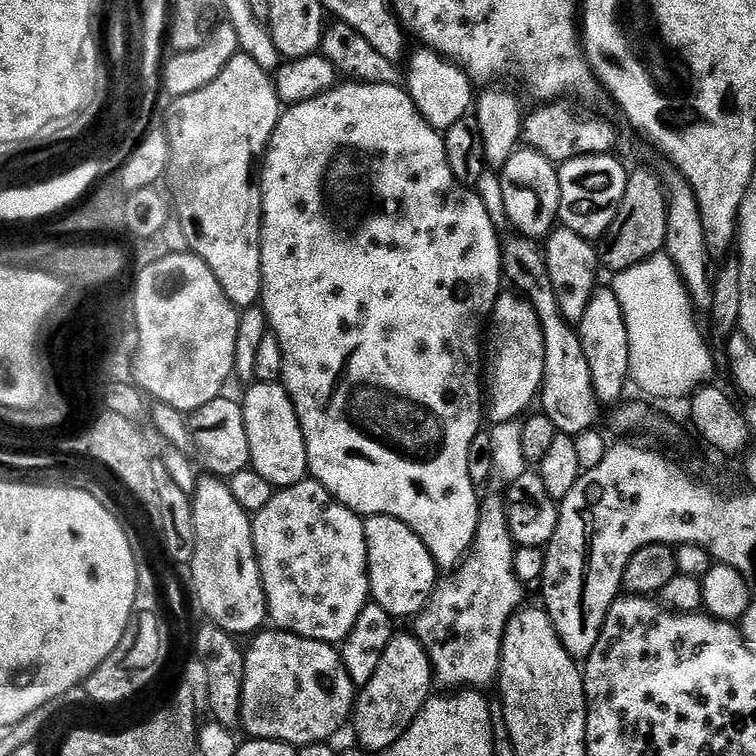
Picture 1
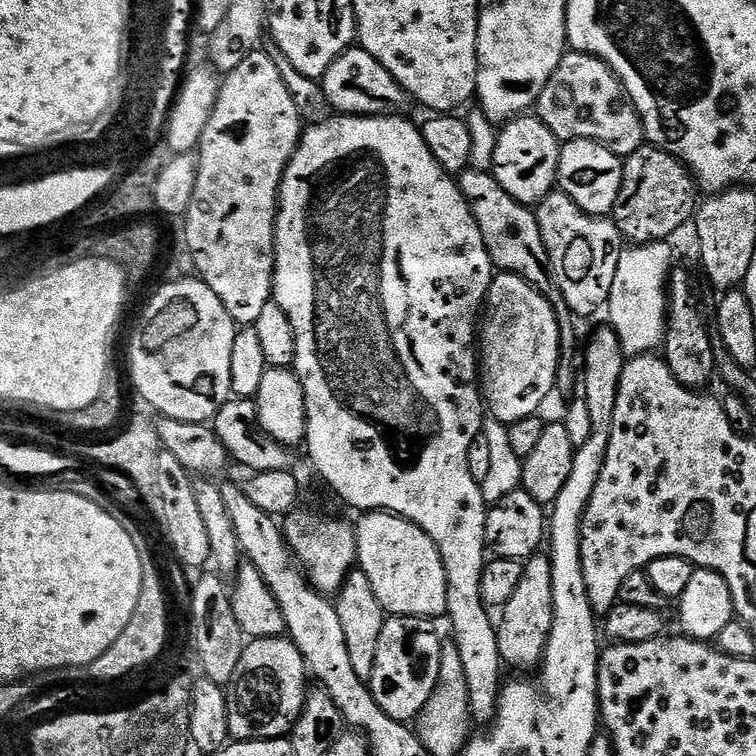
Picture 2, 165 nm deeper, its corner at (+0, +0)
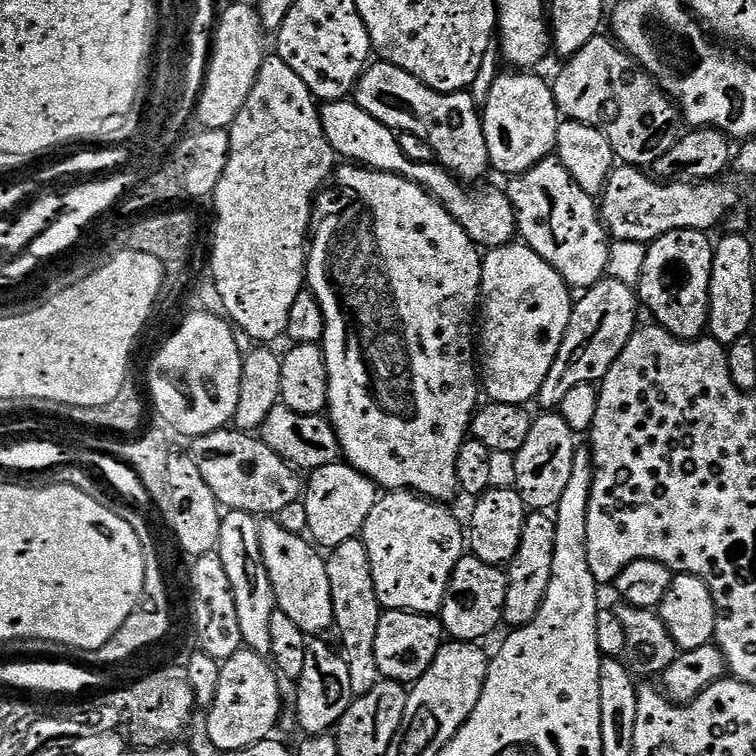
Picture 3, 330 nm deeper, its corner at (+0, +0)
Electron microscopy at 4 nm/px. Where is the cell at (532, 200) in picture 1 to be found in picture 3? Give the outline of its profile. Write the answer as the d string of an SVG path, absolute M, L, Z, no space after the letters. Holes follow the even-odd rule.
M504 70L490 86L490 98L482 105L488 162L504 178L521 176L556 151L558 126L562 122L556 109L551 83L528 70Z

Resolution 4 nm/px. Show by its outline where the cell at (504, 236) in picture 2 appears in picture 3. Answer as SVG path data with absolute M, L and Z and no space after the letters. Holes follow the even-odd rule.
M355 99L330 100L321 103L319 109L322 130L337 157L365 168L372 168L375 172L394 172L415 184L423 185L436 200L450 210L452 216L466 230L466 234L470 234L470 238L478 246L491 250L501 248L503 244L511 244L517 239L516 211L503 187L469 186L453 176L439 162L423 164L406 158L400 148L397 133L378 122L378 118L366 114L366 110L362 110L362 106L358 106Z

